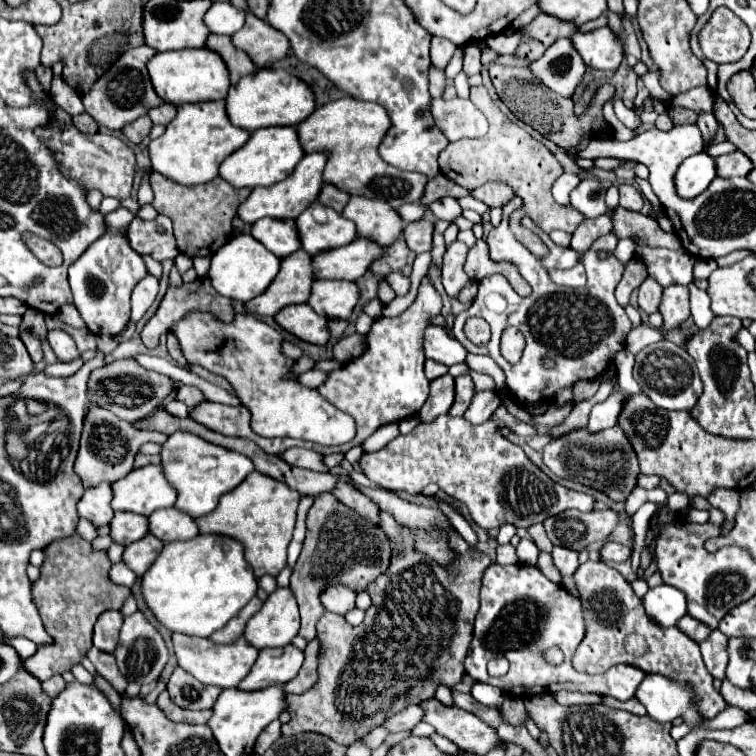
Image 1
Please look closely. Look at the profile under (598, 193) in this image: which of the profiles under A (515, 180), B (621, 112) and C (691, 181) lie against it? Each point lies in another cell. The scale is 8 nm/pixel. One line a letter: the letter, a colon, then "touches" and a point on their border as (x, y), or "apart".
A: touches (577, 209)
B: apart
C: apart

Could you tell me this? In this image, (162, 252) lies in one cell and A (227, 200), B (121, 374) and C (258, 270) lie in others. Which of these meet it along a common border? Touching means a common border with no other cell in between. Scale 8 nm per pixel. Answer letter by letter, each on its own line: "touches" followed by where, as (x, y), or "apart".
A: touches (172, 230)
B: apart
C: apart

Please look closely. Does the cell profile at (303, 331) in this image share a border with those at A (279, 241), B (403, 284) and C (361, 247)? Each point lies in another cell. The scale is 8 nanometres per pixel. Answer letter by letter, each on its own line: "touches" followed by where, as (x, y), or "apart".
A: apart
B: apart
C: apart

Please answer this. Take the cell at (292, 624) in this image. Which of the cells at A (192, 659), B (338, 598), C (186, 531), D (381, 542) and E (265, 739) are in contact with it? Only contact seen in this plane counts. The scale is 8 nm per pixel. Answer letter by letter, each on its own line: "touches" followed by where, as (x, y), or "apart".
A: touches (250, 642)
B: apart
C: apart
D: touches (298, 608)
E: apart

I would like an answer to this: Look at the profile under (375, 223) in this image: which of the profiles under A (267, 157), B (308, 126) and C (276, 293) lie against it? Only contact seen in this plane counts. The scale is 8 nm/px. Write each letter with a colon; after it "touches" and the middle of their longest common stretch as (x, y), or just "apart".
A: apart
B: touches (376, 198)
C: apart

